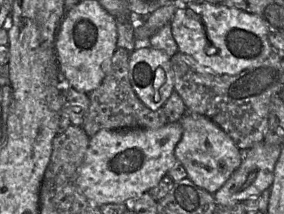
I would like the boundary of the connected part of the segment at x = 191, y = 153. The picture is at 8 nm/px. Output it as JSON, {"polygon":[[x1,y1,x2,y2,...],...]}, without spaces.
{"polygon":[[186,112,180,119,183,132,175,147,176,160,181,163,187,178,211,194,217,192,242,162,242,151,217,124,209,118]]}

